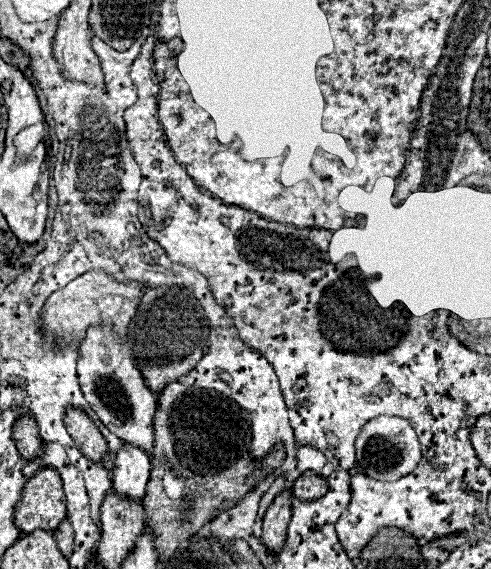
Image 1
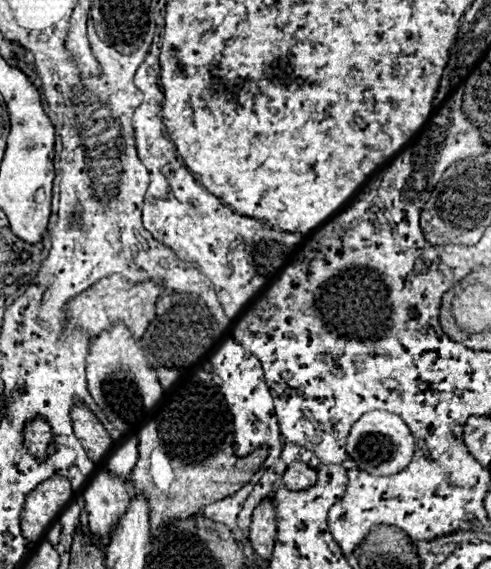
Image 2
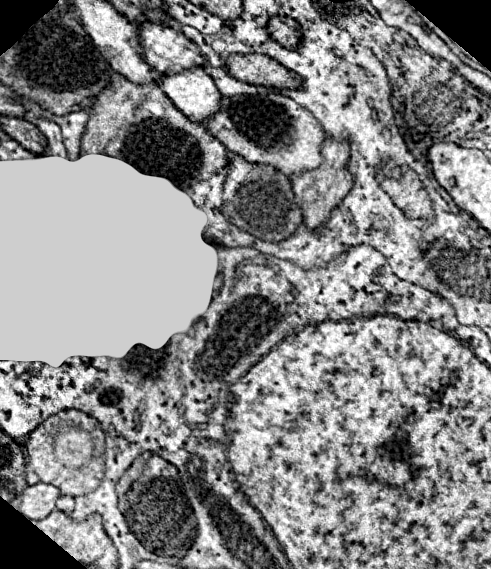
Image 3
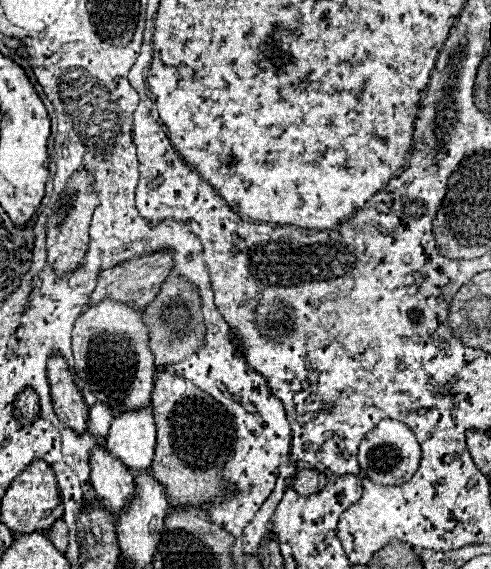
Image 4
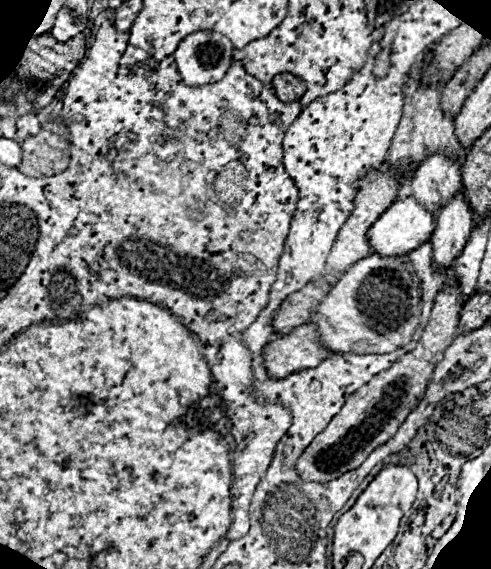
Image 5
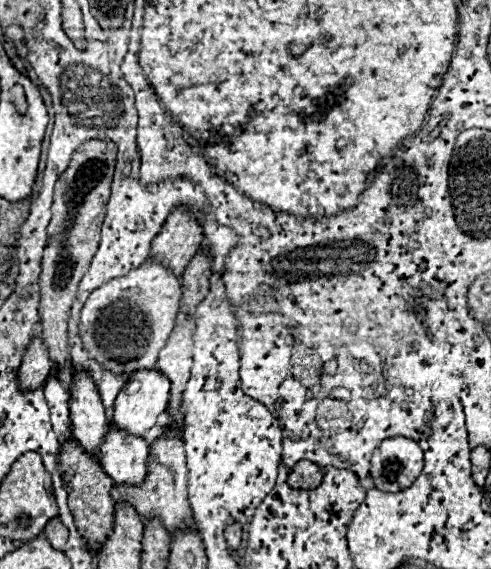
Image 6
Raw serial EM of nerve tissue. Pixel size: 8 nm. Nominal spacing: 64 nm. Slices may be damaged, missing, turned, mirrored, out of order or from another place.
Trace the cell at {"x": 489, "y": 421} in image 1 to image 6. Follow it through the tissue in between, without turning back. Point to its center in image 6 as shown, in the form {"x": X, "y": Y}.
{"x": 481, "y": 457}

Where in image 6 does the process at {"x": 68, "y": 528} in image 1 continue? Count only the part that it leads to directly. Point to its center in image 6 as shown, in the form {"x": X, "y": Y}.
{"x": 57, "y": 534}

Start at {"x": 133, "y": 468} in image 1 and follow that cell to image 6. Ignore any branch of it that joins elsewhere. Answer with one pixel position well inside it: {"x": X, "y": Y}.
{"x": 137, "y": 408}

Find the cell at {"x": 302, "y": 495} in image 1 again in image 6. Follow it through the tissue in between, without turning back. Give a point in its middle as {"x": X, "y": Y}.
{"x": 305, "y": 476}

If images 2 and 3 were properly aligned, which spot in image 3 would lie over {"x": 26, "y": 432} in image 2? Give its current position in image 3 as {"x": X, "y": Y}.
{"x": 288, "y": 19}

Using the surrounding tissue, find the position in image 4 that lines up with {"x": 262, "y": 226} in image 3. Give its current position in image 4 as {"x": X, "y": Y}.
{"x": 190, "y": 309}

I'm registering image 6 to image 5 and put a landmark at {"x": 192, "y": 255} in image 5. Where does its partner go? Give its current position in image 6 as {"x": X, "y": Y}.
{"x": 307, "y": 284}

